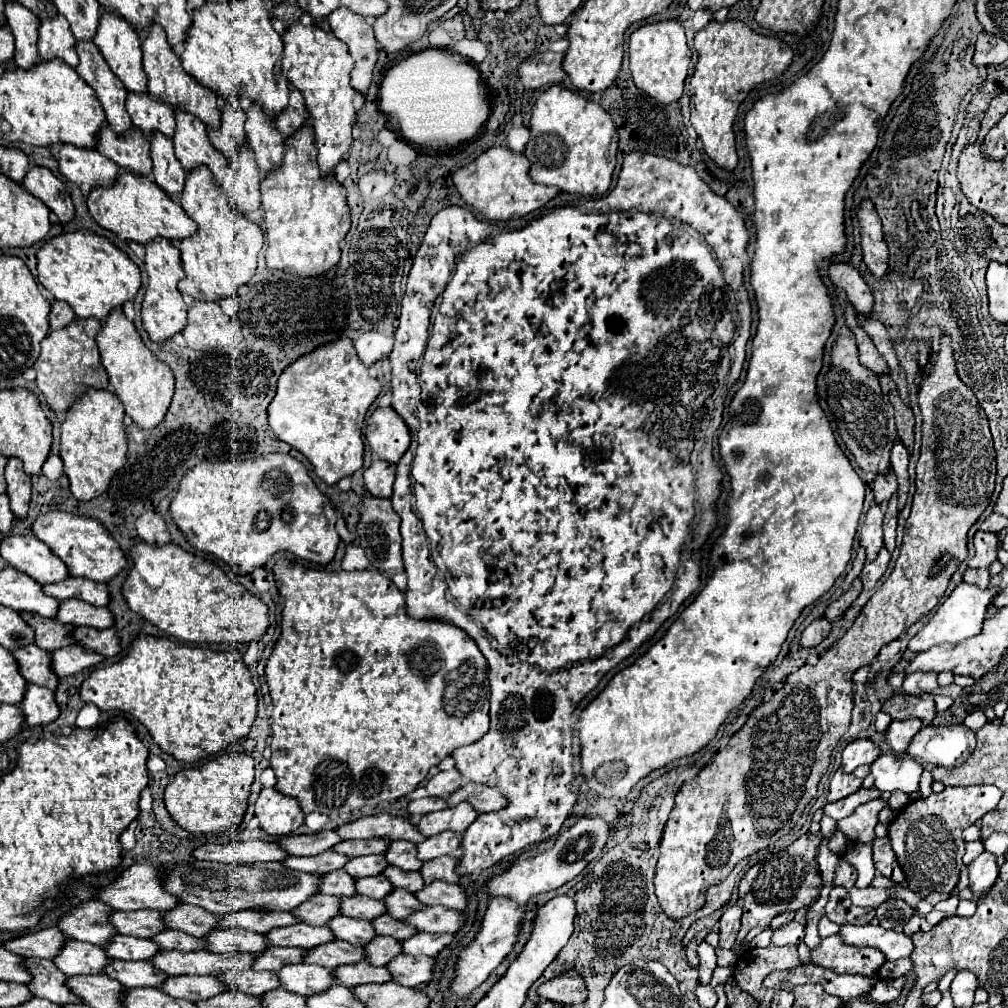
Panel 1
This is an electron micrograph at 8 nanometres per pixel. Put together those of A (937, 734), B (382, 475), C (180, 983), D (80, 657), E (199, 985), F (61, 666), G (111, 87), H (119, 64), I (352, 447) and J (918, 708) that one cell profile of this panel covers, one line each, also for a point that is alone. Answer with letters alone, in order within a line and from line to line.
A
B
C E
D F
G
H
I
J

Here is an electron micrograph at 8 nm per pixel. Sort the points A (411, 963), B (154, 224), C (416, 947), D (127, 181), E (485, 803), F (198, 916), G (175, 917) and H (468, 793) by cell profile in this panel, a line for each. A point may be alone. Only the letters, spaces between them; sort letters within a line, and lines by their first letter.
A
B D
C
E H
F G

